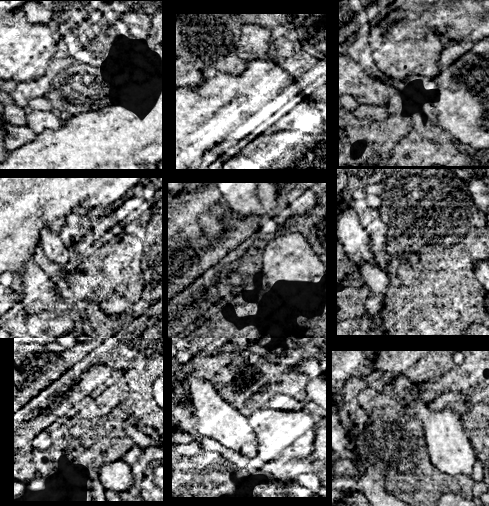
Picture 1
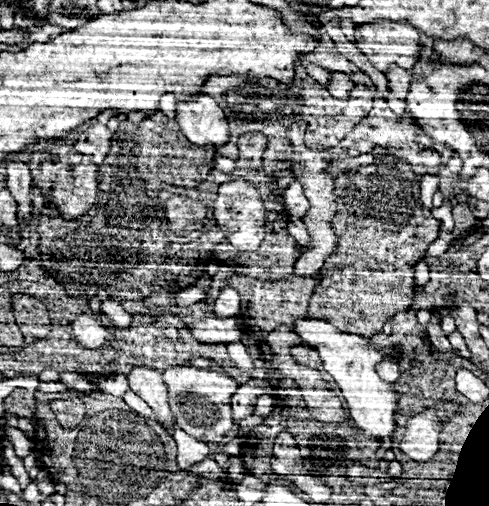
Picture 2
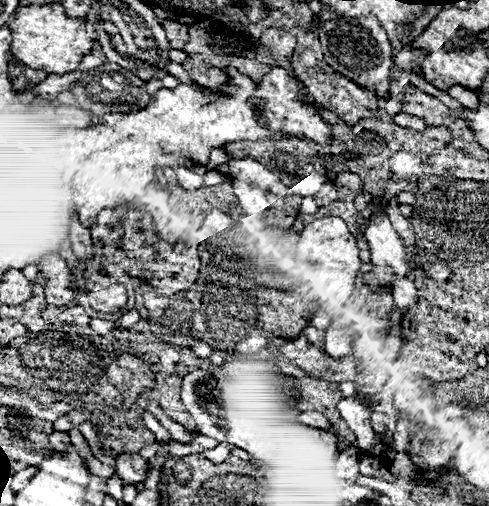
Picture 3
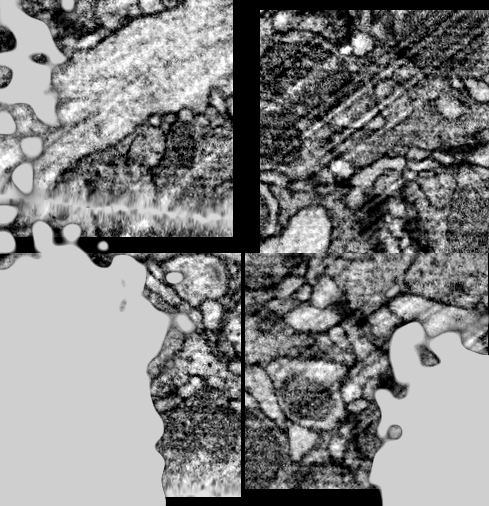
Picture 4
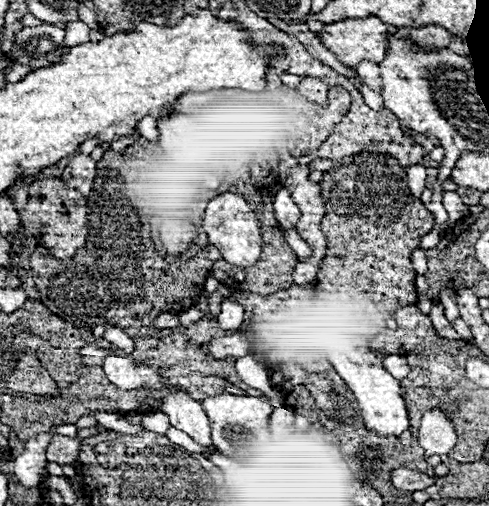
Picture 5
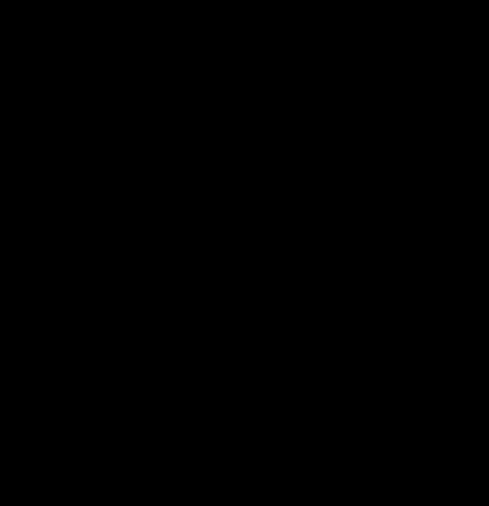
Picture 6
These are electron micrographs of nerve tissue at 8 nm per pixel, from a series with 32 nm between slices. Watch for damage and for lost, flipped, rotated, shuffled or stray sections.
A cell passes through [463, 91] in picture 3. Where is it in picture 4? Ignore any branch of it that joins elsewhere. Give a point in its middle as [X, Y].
[212, 312]

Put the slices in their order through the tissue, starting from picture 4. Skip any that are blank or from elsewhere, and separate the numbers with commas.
4, 2, 5, 1, 3

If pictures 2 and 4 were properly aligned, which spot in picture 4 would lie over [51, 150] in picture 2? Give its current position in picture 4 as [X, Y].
[107, 156]

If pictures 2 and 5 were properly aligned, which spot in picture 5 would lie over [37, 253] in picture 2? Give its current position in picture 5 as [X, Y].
[35, 293]

